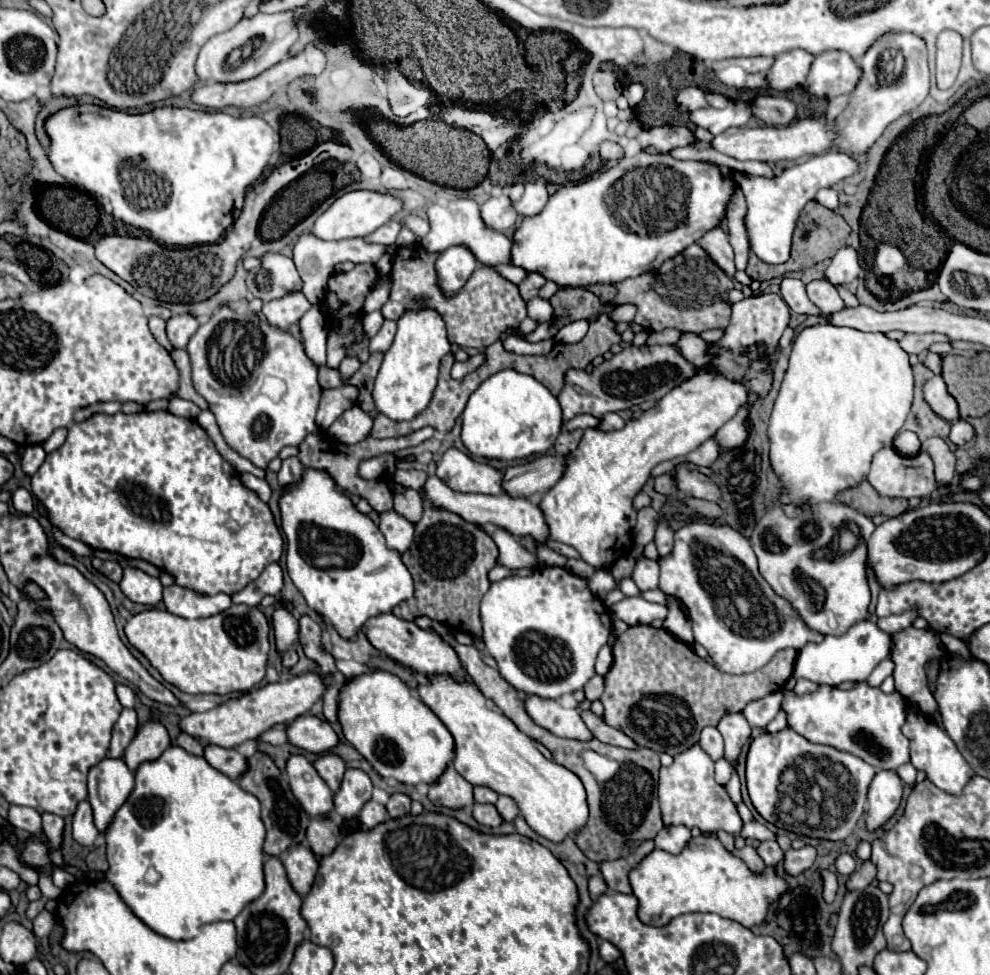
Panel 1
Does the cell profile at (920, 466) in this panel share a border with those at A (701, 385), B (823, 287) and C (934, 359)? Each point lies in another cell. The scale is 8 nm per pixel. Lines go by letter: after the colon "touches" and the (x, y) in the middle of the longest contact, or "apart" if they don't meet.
A: apart
B: apart
C: apart

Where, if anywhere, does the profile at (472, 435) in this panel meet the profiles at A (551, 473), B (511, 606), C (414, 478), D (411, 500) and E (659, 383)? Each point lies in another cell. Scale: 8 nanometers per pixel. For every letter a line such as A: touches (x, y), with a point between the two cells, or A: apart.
A: touches (538, 455)
B: apart
C: apart
D: apart
E: touches (560, 408)

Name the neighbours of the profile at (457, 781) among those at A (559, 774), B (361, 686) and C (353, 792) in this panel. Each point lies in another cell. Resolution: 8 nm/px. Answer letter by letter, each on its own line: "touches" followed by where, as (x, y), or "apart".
A: touches (462, 775)
B: touches (441, 775)
C: apart

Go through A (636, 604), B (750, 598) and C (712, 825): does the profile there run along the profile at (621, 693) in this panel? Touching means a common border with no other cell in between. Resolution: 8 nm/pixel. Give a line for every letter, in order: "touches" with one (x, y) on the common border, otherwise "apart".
A: touches (639, 624)
B: touches (757, 668)
C: touches (685, 750)

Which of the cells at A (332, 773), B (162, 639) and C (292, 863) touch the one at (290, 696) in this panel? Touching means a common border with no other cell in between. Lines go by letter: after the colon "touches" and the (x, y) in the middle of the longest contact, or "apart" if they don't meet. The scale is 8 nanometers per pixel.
A: apart
B: touches (248, 691)
C: apart

